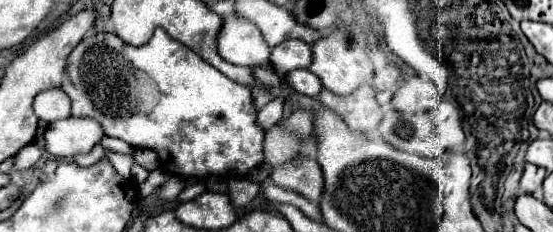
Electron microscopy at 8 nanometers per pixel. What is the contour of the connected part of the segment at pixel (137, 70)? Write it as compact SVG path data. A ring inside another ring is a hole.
M157 29L143 47L127 45L113 33L95 33L89 37L89 43L83 43L83 49L73 49L73 59L67 59L65 73L67 81L63 89L73 103L73 117L91 117L101 123L107 137L123 139L137 149L151 149L159 159L171 159L159 161L161 169L169 175L181 175L185 179L231 179L245 177L263 163L265 131L257 127L251 89L219 73L163 29Z

